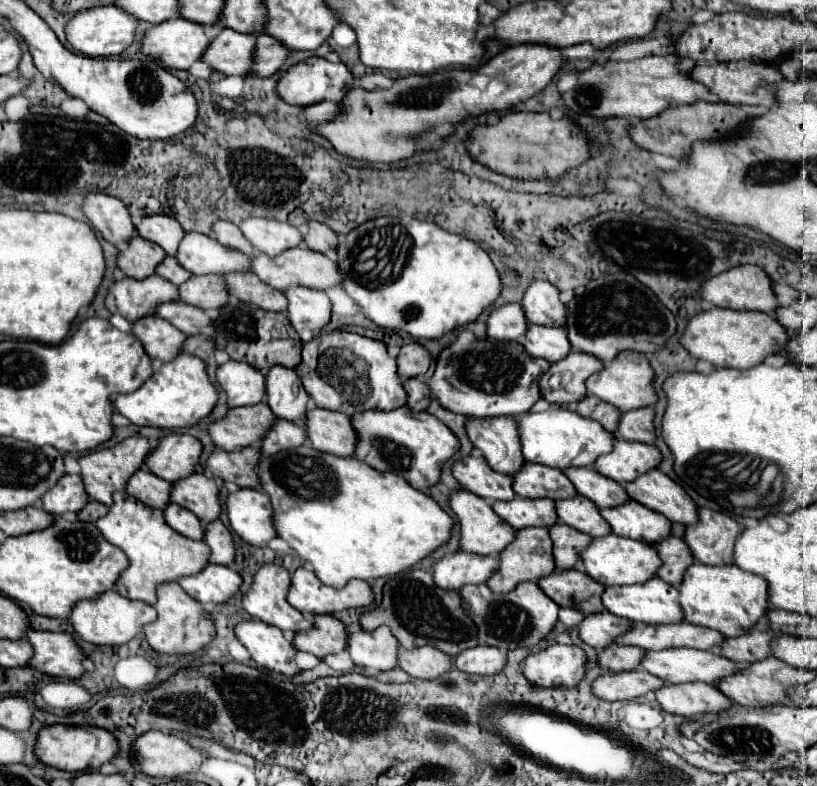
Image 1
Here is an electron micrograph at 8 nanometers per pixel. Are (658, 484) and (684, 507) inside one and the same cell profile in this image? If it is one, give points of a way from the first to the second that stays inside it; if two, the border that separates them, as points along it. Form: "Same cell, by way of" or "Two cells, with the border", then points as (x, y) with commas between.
Same cell, by way of (673, 492)

